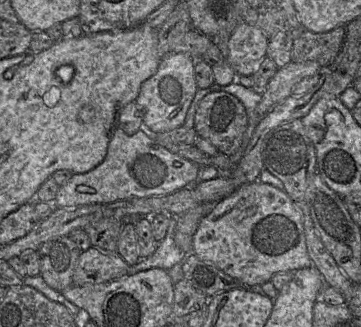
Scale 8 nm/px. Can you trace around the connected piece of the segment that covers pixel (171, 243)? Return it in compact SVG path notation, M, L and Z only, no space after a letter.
M171 216L165 239L158 245L151 256L140 259L138 263L131 266L130 274L136 274L152 268L168 271L187 257L188 254L180 249L175 242L176 225L177 217Z

